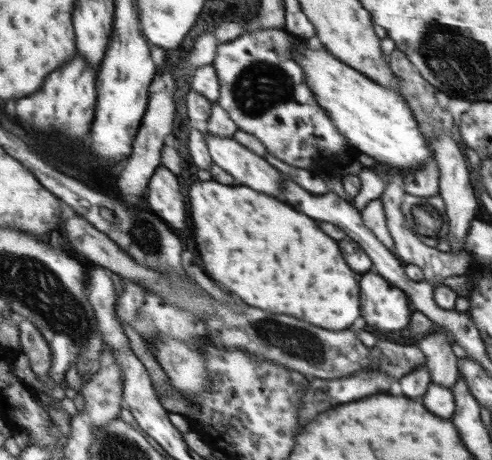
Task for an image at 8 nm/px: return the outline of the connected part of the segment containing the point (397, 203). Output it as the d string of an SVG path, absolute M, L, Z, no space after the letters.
M394 178L383 191L380 196L382 200L384 211L386 214L387 228L393 237L395 243L395 256L398 257L404 265L414 265L423 271L425 282L431 283L433 287L443 285L446 278L458 276L469 277L471 275L471 268L475 264L475 260L465 251L459 254L449 254L447 252L439 252L435 247L428 247L416 235L411 227L411 221L403 213L403 202L406 196L402 185L402 178Z

